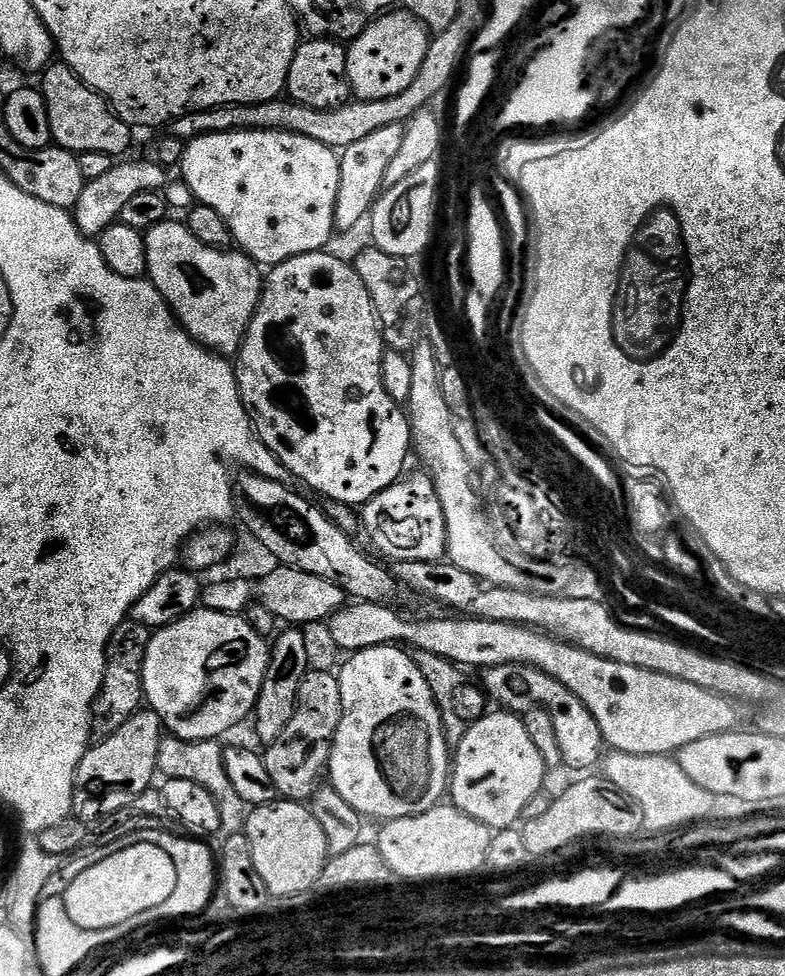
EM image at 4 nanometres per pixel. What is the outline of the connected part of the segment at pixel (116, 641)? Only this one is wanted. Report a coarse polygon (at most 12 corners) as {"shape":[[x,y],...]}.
{"shape":[[126,619],[108,643],[92,740],[141,711],[153,629]]}

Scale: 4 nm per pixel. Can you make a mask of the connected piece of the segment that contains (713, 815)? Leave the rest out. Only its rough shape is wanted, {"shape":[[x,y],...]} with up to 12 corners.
{"shape":[[612,750],[602,775],[652,832],[734,816],[671,755]]}

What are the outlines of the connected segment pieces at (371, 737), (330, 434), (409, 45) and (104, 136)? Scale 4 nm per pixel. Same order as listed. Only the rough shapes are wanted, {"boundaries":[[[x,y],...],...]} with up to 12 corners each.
{"boundaries":[[[403,647],[351,653],[326,772],[387,822],[450,788],[440,708]],[[275,265],[235,361],[321,497],[401,479],[412,425],[355,267]],[[392,10],[348,48],[357,100],[402,94],[430,33]],[[63,62],[43,69],[53,141],[114,158],[133,129]]]}

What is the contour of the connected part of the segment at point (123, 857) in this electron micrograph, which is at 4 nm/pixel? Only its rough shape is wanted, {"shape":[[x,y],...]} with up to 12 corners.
{"shape":[[130,846],[62,897],[82,930],[106,930],[174,894],[173,853]]}

